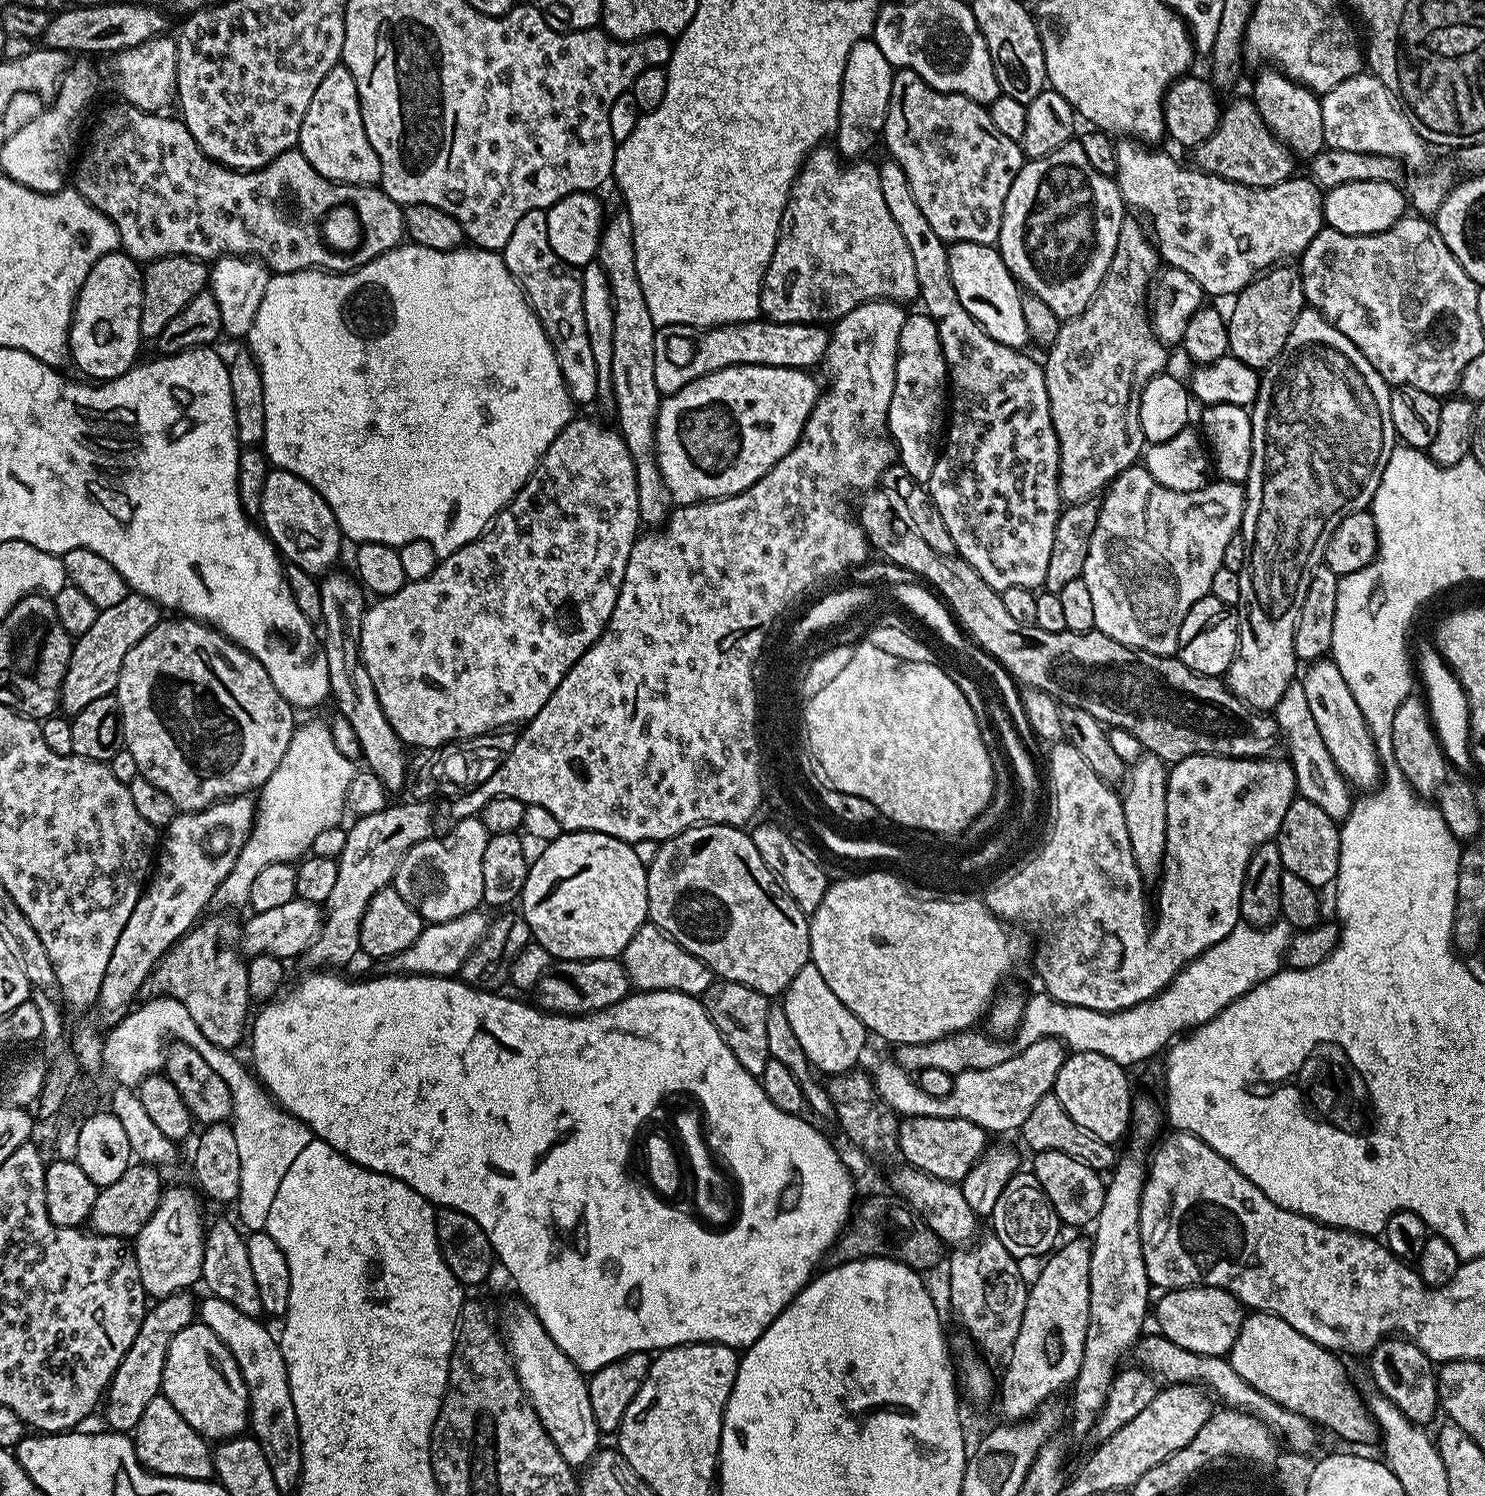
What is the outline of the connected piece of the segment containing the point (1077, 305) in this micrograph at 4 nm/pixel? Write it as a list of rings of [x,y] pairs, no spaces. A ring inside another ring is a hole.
[[[1069,142],[1049,156],[1028,160],[1014,178],[1002,214],[998,241],[1000,257],[1025,293],[1042,298],[1056,316],[1078,316],[1094,298],[1106,274],[1106,266],[1110,266],[1114,258],[1114,246],[1118,246],[1118,234],[1125,219],[1126,205],[1115,179],[1098,174],[1098,170],[1090,166],[1082,146],[1078,142]]]

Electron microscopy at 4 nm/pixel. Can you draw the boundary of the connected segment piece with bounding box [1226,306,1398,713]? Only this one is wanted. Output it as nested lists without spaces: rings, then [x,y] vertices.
[[[1305,306],[1301,308],[1290,334],[1286,338],[1286,346],[1282,346],[1282,354],[1274,358],[1268,367],[1263,369],[1260,377],[1260,389],[1256,395],[1255,404],[1251,405],[1250,415],[1252,417],[1252,457],[1250,458],[1250,474],[1244,489],[1244,517],[1240,523],[1241,529],[1256,528],[1250,536],[1250,551],[1245,559],[1244,567],[1240,569],[1240,602],[1238,605],[1240,622],[1240,647],[1236,650],[1236,656],[1232,660],[1232,665],[1228,667],[1226,673],[1226,683],[1235,696],[1243,704],[1248,704],[1255,708],[1257,712],[1271,713],[1278,706],[1282,699],[1282,694],[1286,694],[1286,686],[1294,682],[1292,676],[1298,667],[1296,651],[1294,650],[1294,634],[1296,633],[1296,623],[1302,610],[1302,602],[1306,602],[1306,590],[1310,590],[1310,578],[1316,568],[1321,567],[1326,550],[1326,542],[1330,542],[1330,534],[1338,530],[1338,522],[1346,518],[1352,512],[1363,512],[1369,507],[1382,482],[1382,474],[1386,470],[1386,462],[1390,462],[1390,454],[1398,447],[1398,437],[1394,430],[1394,422],[1390,418],[1390,398],[1392,388],[1370,366],[1366,354],[1342,334],[1333,324],[1318,311],[1317,308]]]

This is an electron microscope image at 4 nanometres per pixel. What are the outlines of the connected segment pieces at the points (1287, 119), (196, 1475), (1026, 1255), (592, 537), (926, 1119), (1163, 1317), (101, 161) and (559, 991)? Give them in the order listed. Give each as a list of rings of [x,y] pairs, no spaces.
[[[1268,66],[1265,69],[1265,72],[1257,74],[1250,92],[1250,99],[1255,102],[1258,114],[1266,122],[1269,130],[1275,134],[1276,139],[1281,140],[1292,151],[1293,157],[1317,156],[1326,147],[1322,130],[1320,96],[1311,92],[1304,84],[1291,80],[1275,67]]]
[[[163,1394],[154,1399],[142,1410],[142,1418],[138,1418],[138,1426],[134,1429],[136,1457],[145,1470],[158,1476],[173,1476],[187,1480],[212,1480],[214,1476],[214,1452],[209,1441],[195,1432],[170,1406]]]
[[[1031,1170],[1017,1171],[1010,1182],[1006,1182],[1002,1194],[998,1194],[998,1202],[994,1202],[990,1223],[991,1235],[996,1236],[998,1242],[1002,1242],[1002,1246],[1021,1262],[1027,1262],[1031,1256],[1047,1257],[1057,1247],[1056,1235],[1062,1229],[1060,1217]]]
[[[574,418],[560,431],[558,438],[550,442],[546,454],[538,462],[531,478],[521,486],[519,494],[496,515],[496,519],[477,540],[443,557],[428,577],[409,580],[402,586],[402,590],[398,590],[398,594],[379,597],[375,601],[376,605],[373,608],[371,605],[365,611],[362,618],[360,659],[370,674],[370,682],[374,682],[378,702],[390,726],[394,726],[394,734],[398,734],[406,746],[412,747],[413,744],[416,748],[440,750],[453,742],[471,741],[468,740],[471,736],[480,738],[491,733],[491,728],[504,730],[508,728],[507,724],[520,726],[533,720],[538,710],[550,702],[550,694],[558,690],[562,678],[566,678],[568,671],[580,661],[582,654],[586,654],[586,650],[592,647],[592,643],[608,625],[624,581],[632,544],[638,539],[641,528],[636,471],[624,437],[615,427],[607,428],[596,420]]]
[[[909,1116],[899,1121],[897,1142],[899,1155],[905,1165],[921,1168],[934,1178],[959,1182],[984,1155],[990,1144],[989,1133],[974,1122],[962,1118],[938,1118],[937,1116]]]
[[[1203,1286],[1174,1288],[1161,1296],[1164,1297],[1154,1304],[1154,1320],[1156,1316],[1159,1335],[1194,1354],[1227,1357],[1231,1353],[1246,1315],[1246,1309],[1237,1296],[1224,1288]]]
[[[116,102],[113,108],[108,108],[96,120],[96,125],[92,128],[92,133],[88,136],[88,145],[84,149],[79,149],[78,159],[74,164],[74,176],[76,181],[74,187],[76,191],[90,202],[114,226],[120,235],[120,248],[127,252],[133,260],[137,262],[151,262],[163,256],[192,256],[195,260],[205,262],[215,262],[222,256],[246,256],[263,262],[273,273],[282,272],[307,272],[309,270],[327,270],[329,272],[352,272],[355,268],[361,268],[366,262],[378,258],[383,252],[389,252],[397,247],[405,239],[404,230],[404,208],[395,204],[379,187],[365,186],[362,184],[337,184],[335,180],[327,180],[299,150],[283,152],[278,154],[264,168],[256,168],[252,172],[237,172],[234,168],[225,168],[223,164],[216,164],[205,154],[194,142],[194,134],[184,125],[183,119],[175,115],[157,114],[154,112],[143,112],[138,110],[133,104]]]
[[[619,959],[562,960],[553,963],[551,970],[536,983],[534,995],[535,1003],[545,1012],[558,1012],[562,1016],[588,1016],[625,1000],[630,995],[630,985]]]

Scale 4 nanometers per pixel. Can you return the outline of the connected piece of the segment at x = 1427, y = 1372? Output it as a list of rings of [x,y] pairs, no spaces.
[[[1407,1338],[1381,1340],[1372,1349],[1370,1359],[1372,1361],[1369,1362],[1368,1368],[1372,1371],[1373,1382],[1376,1383],[1375,1391],[1390,1402],[1394,1402],[1394,1406],[1398,1406],[1398,1410],[1402,1410],[1402,1414],[1406,1414],[1410,1422],[1428,1426],[1428,1423],[1438,1416],[1437,1369],[1434,1367],[1434,1361],[1426,1358],[1422,1350],[1418,1350],[1413,1340]]]

